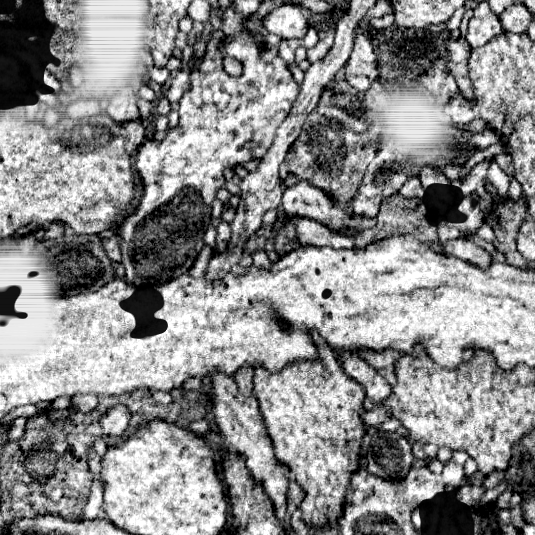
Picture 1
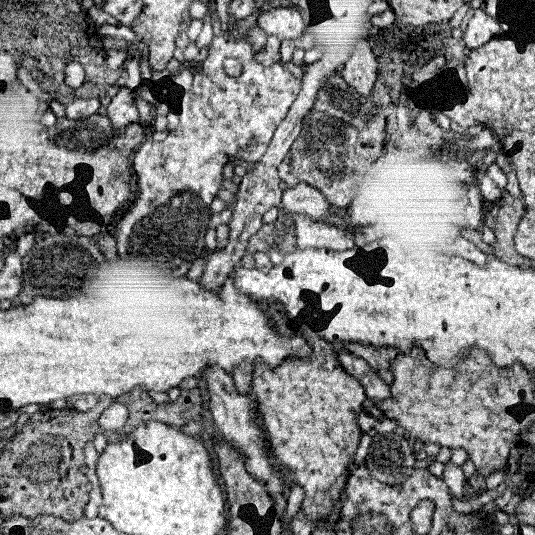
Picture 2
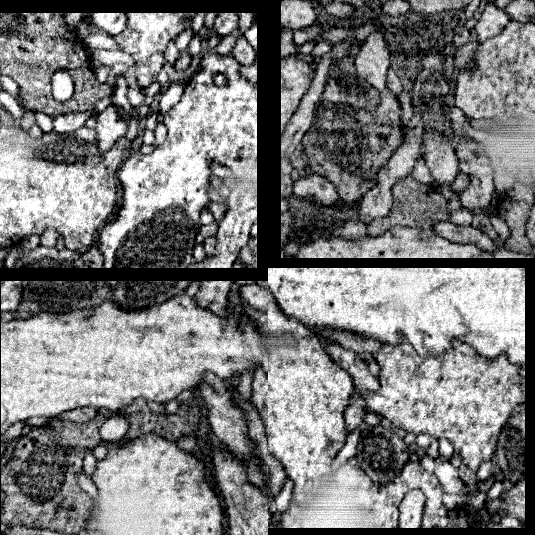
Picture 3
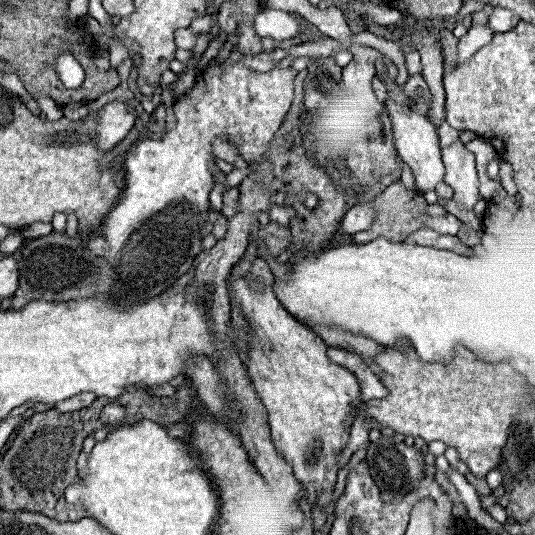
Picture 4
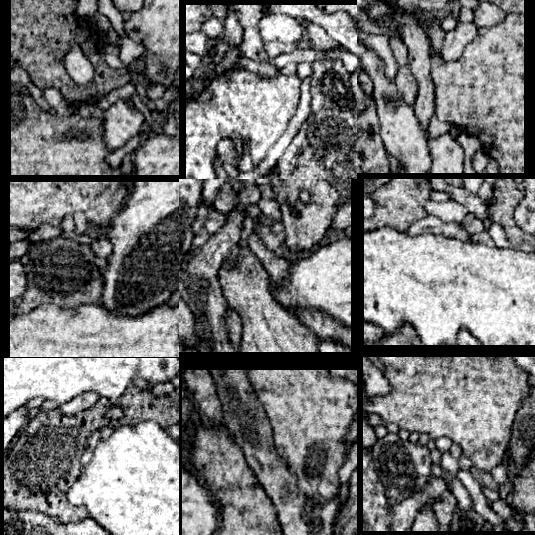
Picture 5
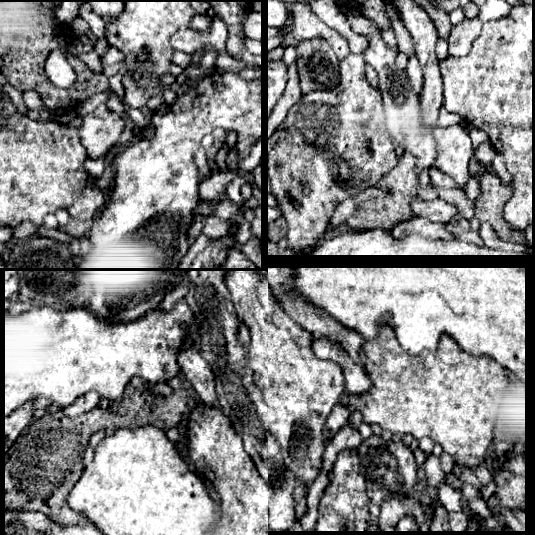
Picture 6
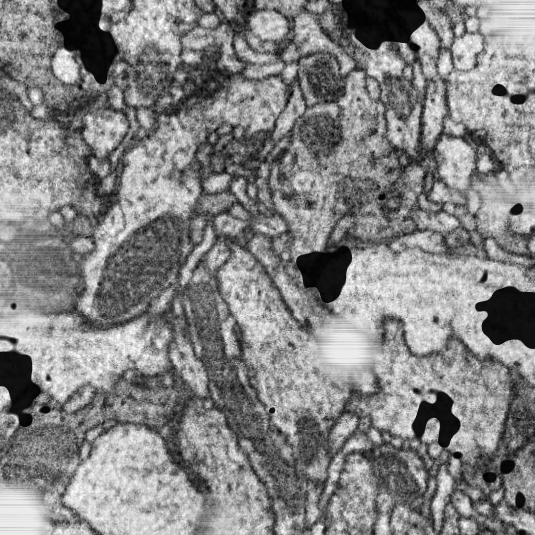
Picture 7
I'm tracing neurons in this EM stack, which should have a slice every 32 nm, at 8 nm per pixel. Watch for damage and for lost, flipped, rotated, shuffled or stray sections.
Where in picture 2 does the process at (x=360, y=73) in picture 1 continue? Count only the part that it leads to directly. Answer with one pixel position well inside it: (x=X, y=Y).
(x=360, y=72)

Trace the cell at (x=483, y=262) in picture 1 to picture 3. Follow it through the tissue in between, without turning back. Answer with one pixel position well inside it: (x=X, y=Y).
(x=465, y=235)

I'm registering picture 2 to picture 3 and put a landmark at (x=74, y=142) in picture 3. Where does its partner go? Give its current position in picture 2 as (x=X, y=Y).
(x=85, y=129)

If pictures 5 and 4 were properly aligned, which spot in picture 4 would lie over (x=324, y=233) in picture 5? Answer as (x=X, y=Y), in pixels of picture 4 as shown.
(x=330, y=238)

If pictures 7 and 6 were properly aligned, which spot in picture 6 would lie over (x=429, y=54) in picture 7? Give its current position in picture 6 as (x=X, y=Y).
(x=425, y=41)

